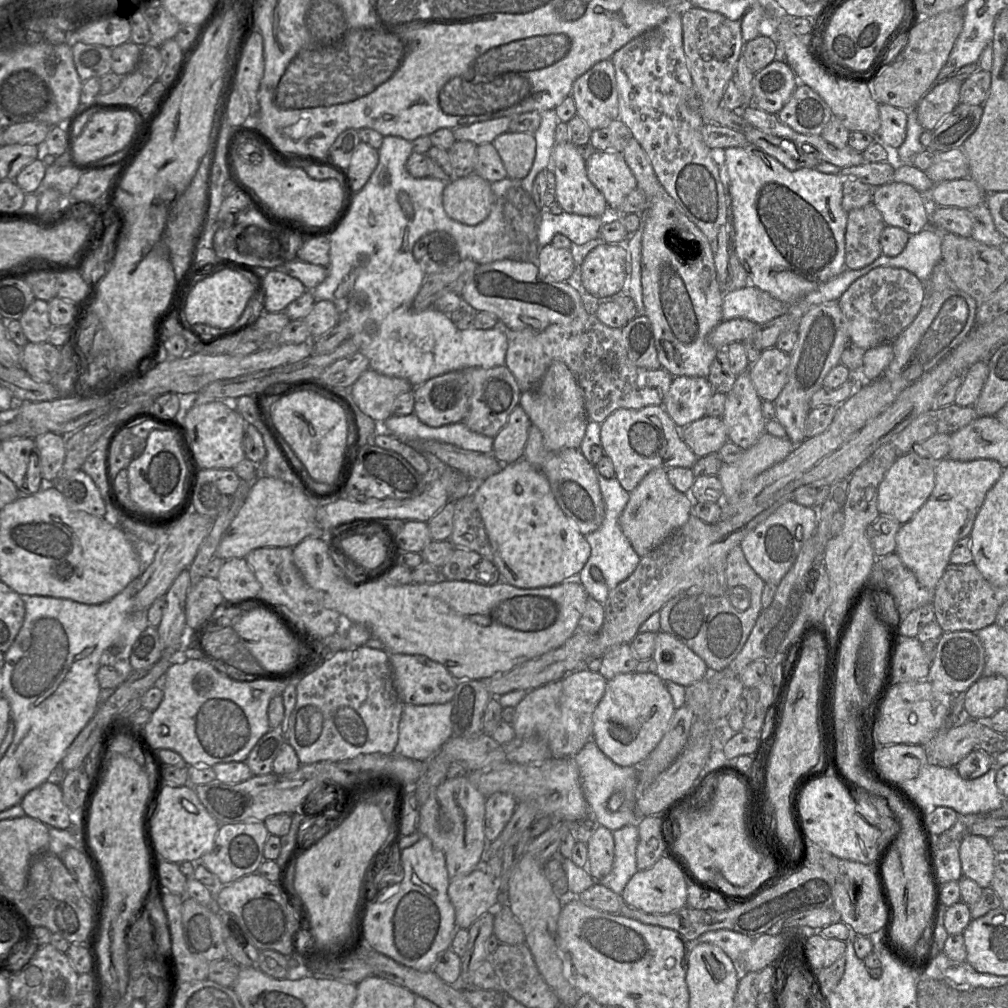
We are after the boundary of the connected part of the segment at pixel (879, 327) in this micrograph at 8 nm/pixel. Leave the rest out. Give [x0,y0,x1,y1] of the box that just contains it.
[838,267,929,350]

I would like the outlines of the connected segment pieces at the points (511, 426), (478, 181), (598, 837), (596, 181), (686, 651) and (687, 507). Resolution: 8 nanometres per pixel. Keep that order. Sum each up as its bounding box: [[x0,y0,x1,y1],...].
[[492,405,531,465],[442,173,494,226],[587,825,615,882],[586,151,637,212],[652,633,709,687],[618,468,693,558]]

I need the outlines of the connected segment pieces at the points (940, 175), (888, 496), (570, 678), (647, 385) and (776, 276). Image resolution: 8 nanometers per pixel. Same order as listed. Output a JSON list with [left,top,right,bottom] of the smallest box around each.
[[925,148,970,184],[877,451,935,524],[512,669,607,757],[505,313,674,424],[724,144,848,304]]

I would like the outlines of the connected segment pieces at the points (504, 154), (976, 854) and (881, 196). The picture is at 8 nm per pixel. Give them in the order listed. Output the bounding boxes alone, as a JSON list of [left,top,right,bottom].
[[492,131,536,180],[958,834,995,889],[872,181,931,234]]

